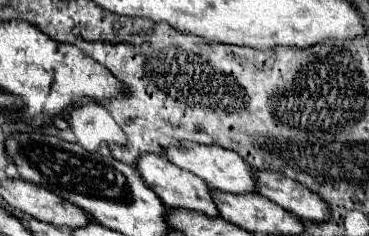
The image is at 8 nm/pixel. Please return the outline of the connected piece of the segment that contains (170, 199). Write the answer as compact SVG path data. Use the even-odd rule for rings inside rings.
M143 154L137 158L135 162L135 170L141 174L143 182L163 200L163 204L167 204L169 208L189 208L189 210L199 210L207 216L217 216L215 214L215 204L211 202L211 190L207 188L207 184L197 178L195 174L177 168L175 164L167 162L165 158L161 158L159 154Z

